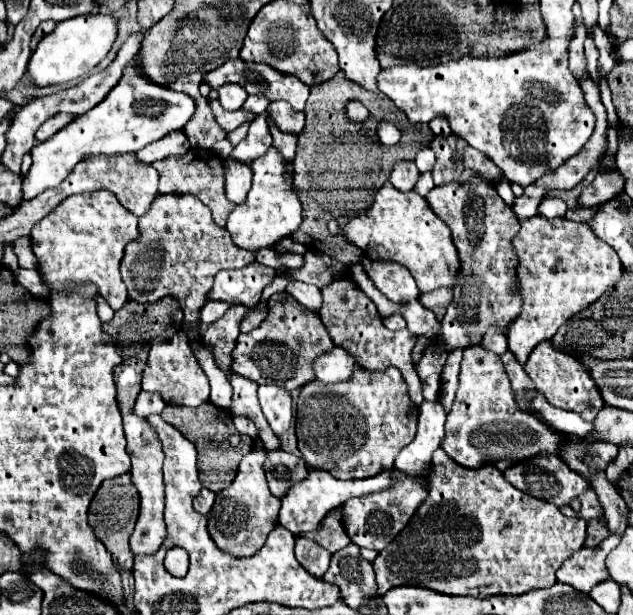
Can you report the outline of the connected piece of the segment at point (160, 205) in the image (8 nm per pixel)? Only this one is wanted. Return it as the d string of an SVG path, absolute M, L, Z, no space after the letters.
M158 194L150 204L150 210L140 218L140 236L130 242L124 250L122 258L122 280L128 286L128 298L140 304L152 304L164 296L174 296L184 310L184 322L200 332L198 312L206 304L206 294L214 284L216 272L224 268L244 268L254 262L254 252L238 248L230 232L214 224L210 210L200 204L200 200L192 194Z

